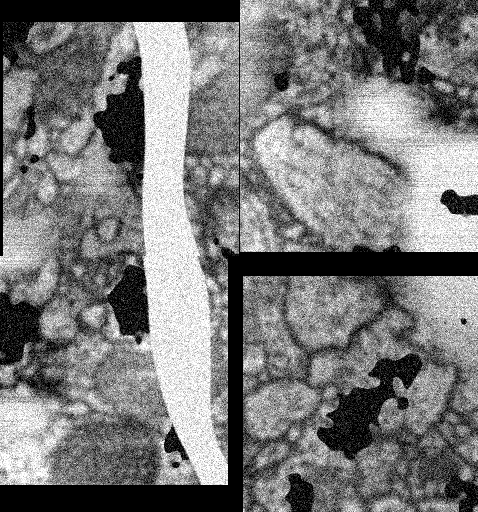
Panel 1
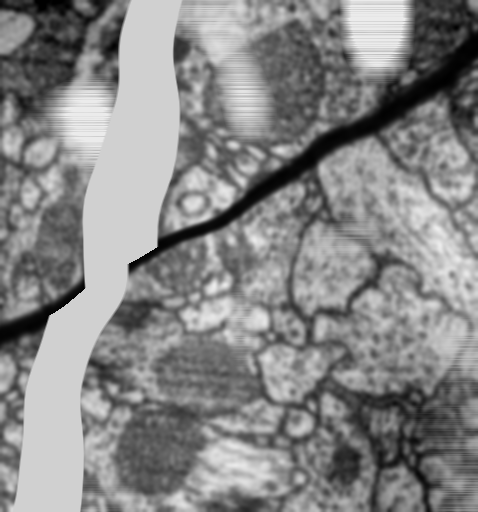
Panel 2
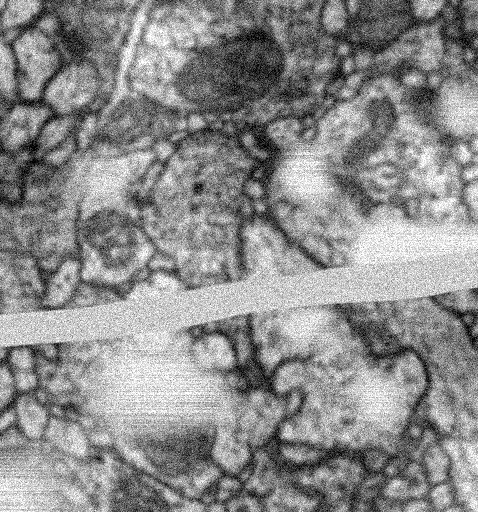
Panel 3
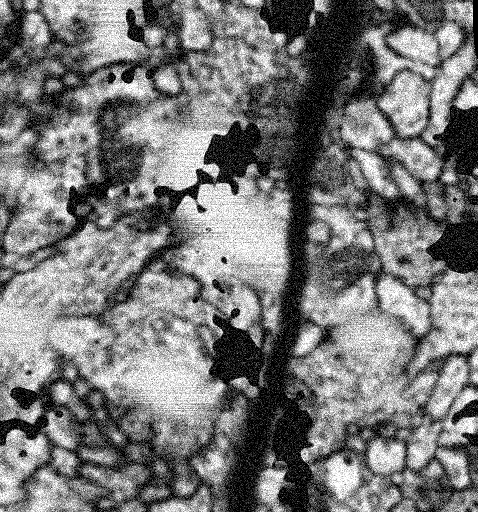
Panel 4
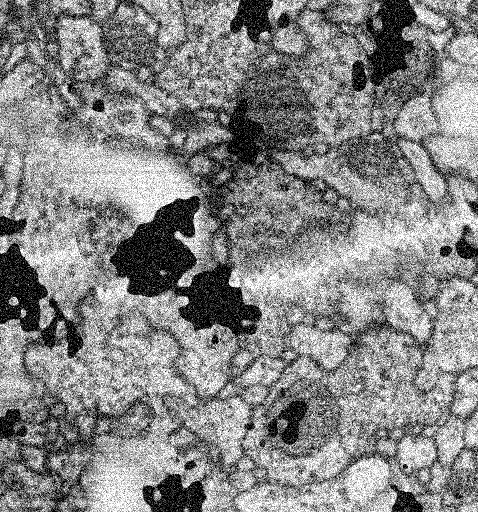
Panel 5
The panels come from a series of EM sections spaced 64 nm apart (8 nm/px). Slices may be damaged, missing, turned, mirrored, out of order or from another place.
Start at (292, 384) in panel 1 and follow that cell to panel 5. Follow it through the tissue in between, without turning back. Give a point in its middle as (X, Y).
(221, 422)

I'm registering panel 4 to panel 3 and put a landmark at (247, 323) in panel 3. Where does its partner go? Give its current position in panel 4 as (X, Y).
(261, 332)

